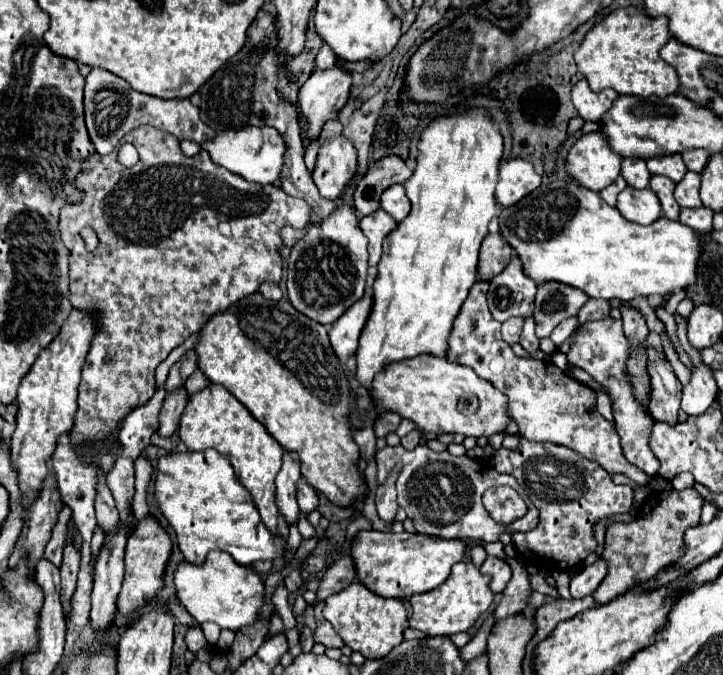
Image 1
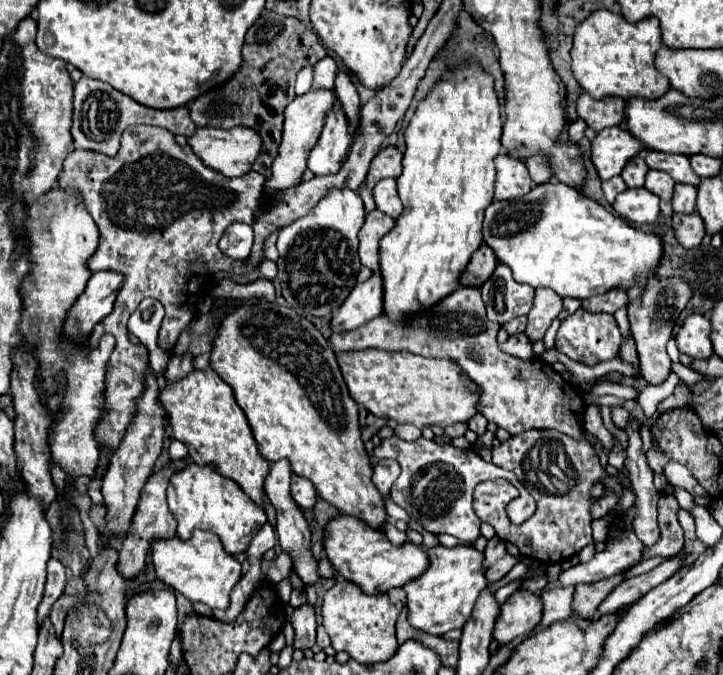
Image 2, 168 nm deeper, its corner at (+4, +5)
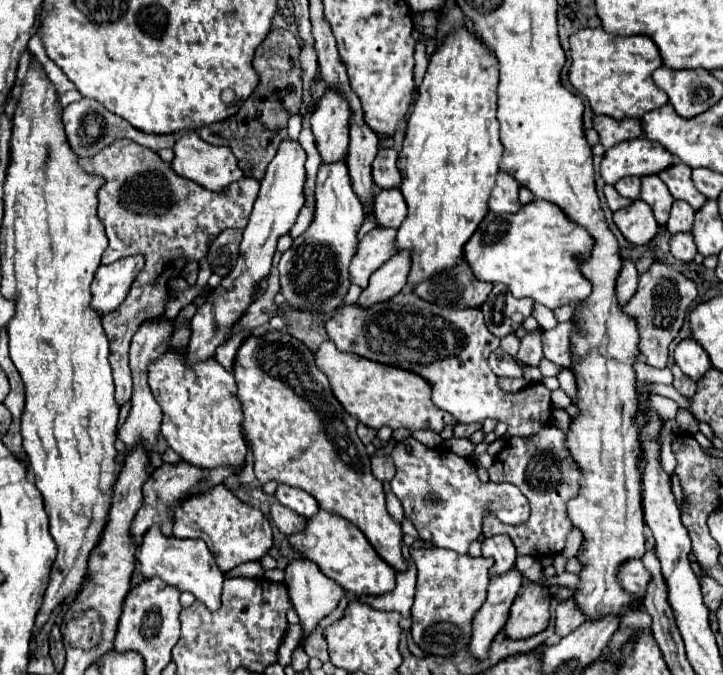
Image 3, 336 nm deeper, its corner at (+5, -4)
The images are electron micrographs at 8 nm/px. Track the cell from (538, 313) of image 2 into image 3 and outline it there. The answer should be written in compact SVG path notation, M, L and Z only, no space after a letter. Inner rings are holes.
M540 330L532 332L522 338L520 350L518 350L518 360L528 366L538 366L542 360L542 342L540 342Z

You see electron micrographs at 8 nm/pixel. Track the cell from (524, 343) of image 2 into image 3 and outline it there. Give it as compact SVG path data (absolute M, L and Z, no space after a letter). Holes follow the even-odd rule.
M500 348L494 350L488 358L488 364L496 376L506 376L506 378L522 378L522 368L514 362L514 358Z

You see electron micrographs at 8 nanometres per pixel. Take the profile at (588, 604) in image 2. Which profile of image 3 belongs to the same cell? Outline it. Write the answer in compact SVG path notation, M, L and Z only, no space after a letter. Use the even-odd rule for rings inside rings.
M568 600L556 608L556 634L558 636L570 634L582 622L584 622L584 614L574 606L572 600Z

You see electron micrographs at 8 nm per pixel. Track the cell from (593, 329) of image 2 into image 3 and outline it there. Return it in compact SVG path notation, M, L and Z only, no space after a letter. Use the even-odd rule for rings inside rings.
M562 322L552 330L542 332L542 348L544 348L544 358L550 362L556 362L564 368L570 366L570 332L574 324L572 322Z

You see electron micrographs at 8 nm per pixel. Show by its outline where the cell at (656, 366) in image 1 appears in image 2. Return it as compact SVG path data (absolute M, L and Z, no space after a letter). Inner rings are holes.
M655 277L643 291L643 295L627 305L629 309L629 323L631 323L631 335L637 343L637 353L641 361L643 379L651 385L661 385L671 373L671 359L665 351L665 345L673 333L673 325L679 317L679 313L685 309L687 301L691 299L691 287L687 281L677 277Z

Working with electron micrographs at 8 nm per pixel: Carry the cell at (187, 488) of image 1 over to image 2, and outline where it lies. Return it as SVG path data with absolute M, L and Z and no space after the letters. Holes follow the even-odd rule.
M193 461L187 463L185 469L177 471L171 477L169 489L167 489L169 511L177 521L177 537L187 541L193 535L193 529L211 531L221 539L223 549L229 555L245 553L249 549L251 539L257 535L259 527L267 521L267 515L258 505L247 507L245 499L249 497L243 497L243 495L245 495L243 489L235 481L221 477L217 469L213 469L213 465L197 465ZM243 513L245 513L245 519L243 519Z

